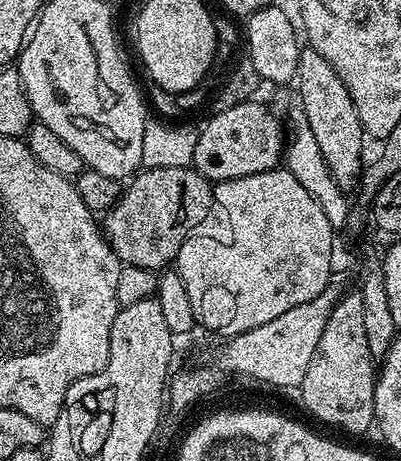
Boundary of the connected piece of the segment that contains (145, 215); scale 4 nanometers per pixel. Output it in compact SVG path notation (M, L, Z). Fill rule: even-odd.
M149 166L140 169L122 187L115 206L106 211L107 219L102 219L101 229L122 265L159 272L174 263L183 241L200 229L198 226L210 216L211 210L213 183L194 168Z

